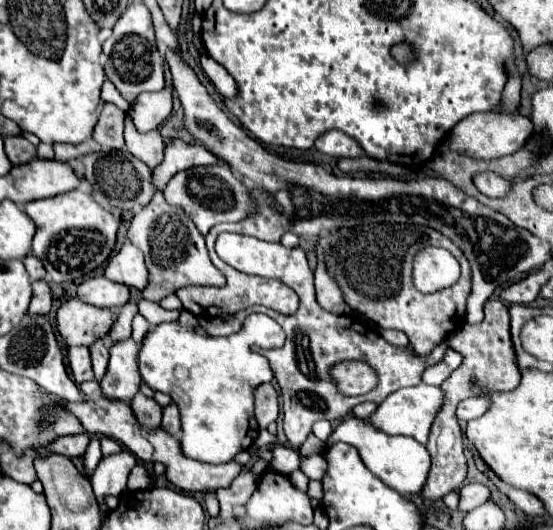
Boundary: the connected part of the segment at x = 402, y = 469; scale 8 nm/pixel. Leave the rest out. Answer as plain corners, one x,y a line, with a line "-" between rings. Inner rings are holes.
353,416
353,418
345,418
327,438
327,444
337,444
337,442
353,444
359,450
365,466
375,476
379,476
387,486
397,490
405,500
409,500
411,496
421,496
421,490
427,482
427,472
431,468
431,460
429,460
427,448
423,444
419,444
415,438
387,436

